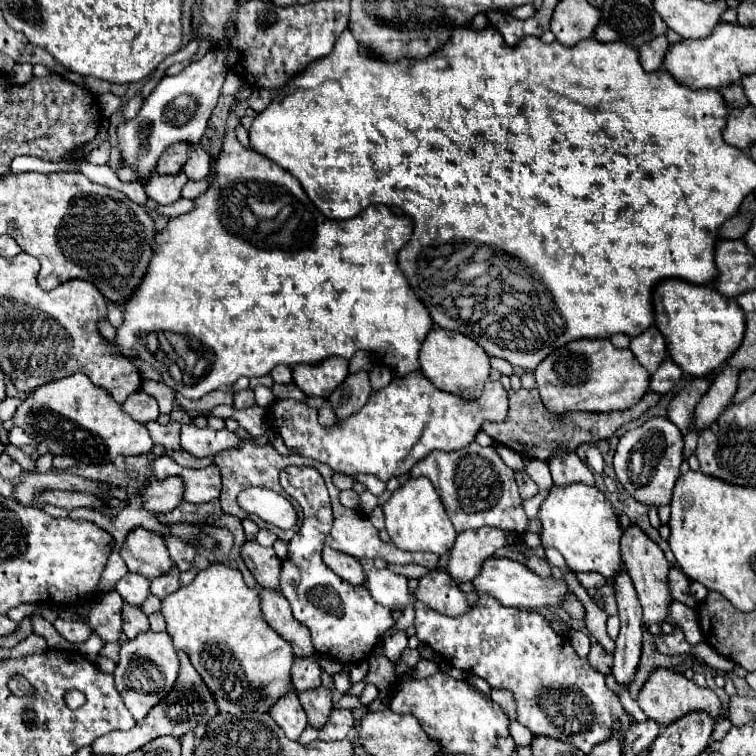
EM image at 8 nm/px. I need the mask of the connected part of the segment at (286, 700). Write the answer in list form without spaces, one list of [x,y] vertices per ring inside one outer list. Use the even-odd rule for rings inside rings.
[[[288,692],[284,698],[278,698],[276,704],[270,706],[268,714],[276,724],[284,730],[290,740],[298,740],[302,730],[306,728],[306,714],[298,702],[296,692]]]

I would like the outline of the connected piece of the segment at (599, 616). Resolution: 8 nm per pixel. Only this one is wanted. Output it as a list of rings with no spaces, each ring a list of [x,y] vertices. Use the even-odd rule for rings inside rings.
[[[566,572],[564,577],[569,589],[573,591],[585,607],[585,624],[591,635],[594,636],[600,644],[602,644],[606,651],[614,653],[615,642],[608,636],[606,631],[608,615],[595,604],[588,595],[587,590],[582,587],[575,576]]]

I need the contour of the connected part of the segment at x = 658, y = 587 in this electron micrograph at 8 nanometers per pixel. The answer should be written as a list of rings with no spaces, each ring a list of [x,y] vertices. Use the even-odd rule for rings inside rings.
[[[632,524],[632,526],[628,526],[624,530],[620,546],[622,546],[622,558],[624,558],[626,572],[630,574],[632,582],[636,586],[638,600],[640,600],[642,610],[644,610],[644,622],[650,626],[652,634],[658,634],[660,632],[660,624],[666,618],[668,604],[672,600],[670,598],[670,590],[668,590],[668,570],[670,570],[670,564],[664,558],[664,552],[660,550],[660,546],[656,542],[652,542],[646,536],[646,532],[640,526],[636,526],[636,524]]]

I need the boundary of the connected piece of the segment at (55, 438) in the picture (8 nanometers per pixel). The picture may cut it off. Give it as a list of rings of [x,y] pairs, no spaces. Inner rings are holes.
[[[80,372],[32,390],[22,400],[12,420],[14,426],[22,428],[30,438],[46,446],[50,454],[72,456],[92,464],[110,464],[116,456],[144,454],[150,452],[154,444],[144,424],[124,414],[120,404],[114,402],[106,390],[92,386],[88,376]]]

